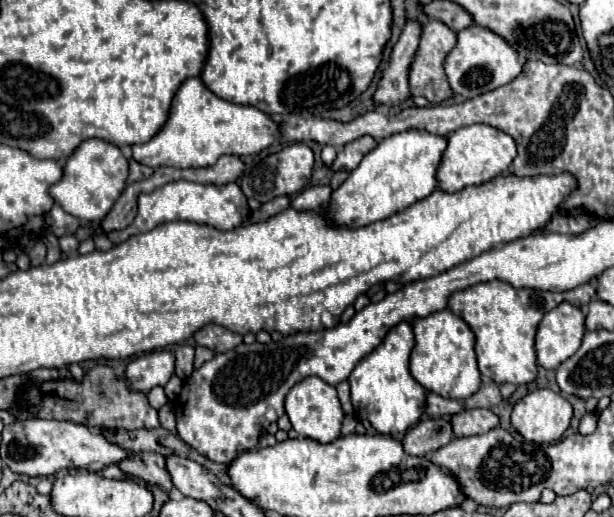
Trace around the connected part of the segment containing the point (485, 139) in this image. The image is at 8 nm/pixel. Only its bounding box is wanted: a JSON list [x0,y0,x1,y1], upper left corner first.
[436,124,516,192]

